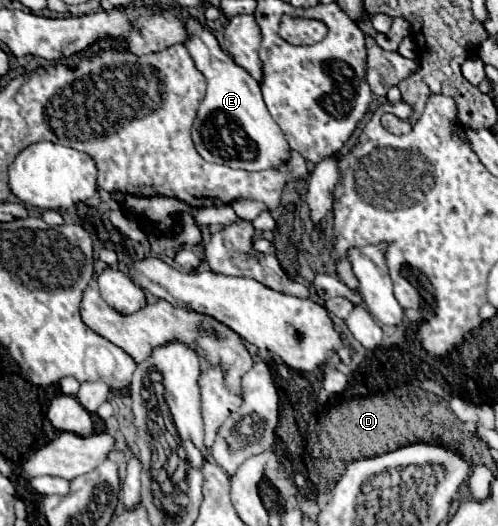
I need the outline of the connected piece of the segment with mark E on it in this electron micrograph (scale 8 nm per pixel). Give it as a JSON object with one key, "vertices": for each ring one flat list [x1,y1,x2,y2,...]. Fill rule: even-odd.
{"vertices":[[195,17,185,21,187,47,195,67,207,79,207,95,199,105,191,135,197,153,209,161,227,165,233,169,271,169,279,167,289,157,289,143,285,141,279,125,269,115,261,97,259,83,247,73,247,69,233,63,233,59,219,47,217,37,205,29]]}

